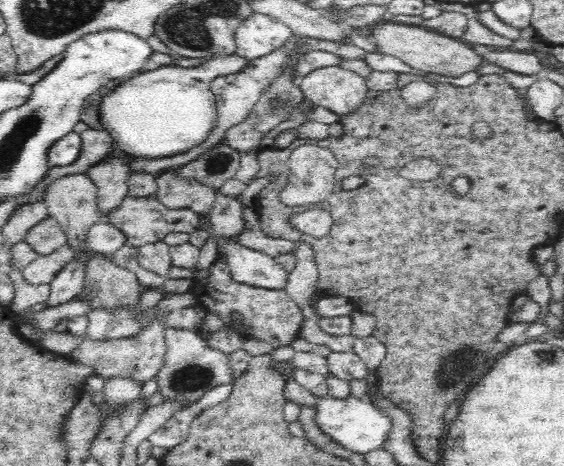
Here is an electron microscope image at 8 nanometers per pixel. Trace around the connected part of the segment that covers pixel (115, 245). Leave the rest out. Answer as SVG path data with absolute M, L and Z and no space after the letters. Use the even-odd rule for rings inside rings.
M101 220L90 226L87 245L99 256L111 256L126 244L124 233L107 220Z

